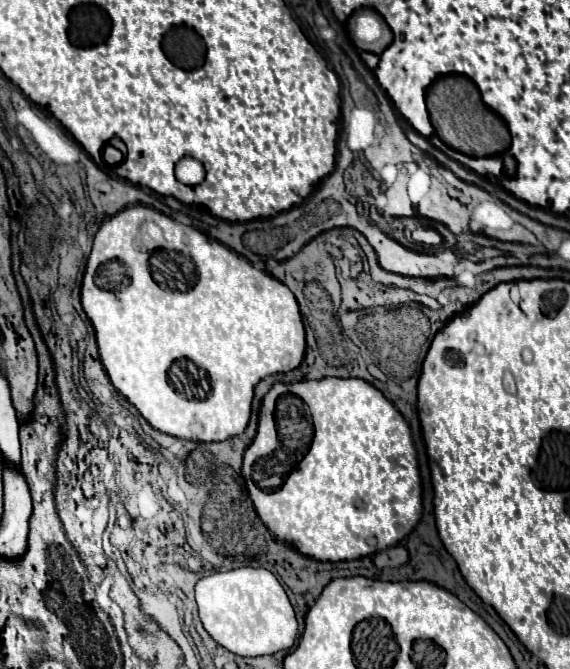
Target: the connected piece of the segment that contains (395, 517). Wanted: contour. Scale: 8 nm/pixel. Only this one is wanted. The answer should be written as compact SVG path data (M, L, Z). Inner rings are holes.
M326 377L318 381L302 381L302 383L274 383L274 387L266 393L262 407L260 407L260 421L258 421L258 433L248 447L244 455L244 481L246 489L250 493L250 499L254 501L258 517L264 521L264 525L276 535L282 543L290 545L298 553L316 559L316 561L352 561L366 557L370 553L378 553L382 549L388 549L402 541L418 523L422 517L422 485L420 485L420 473L418 473L418 461L416 461L416 449L412 445L410 427L404 421L402 413L372 385L360 379L336 379ZM270 481L284 483L282 487L266 487Z

